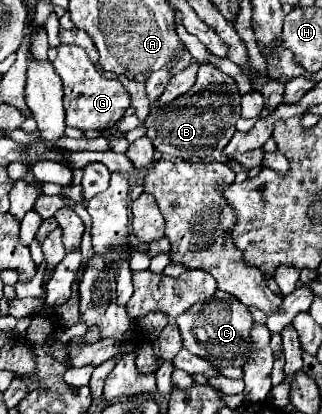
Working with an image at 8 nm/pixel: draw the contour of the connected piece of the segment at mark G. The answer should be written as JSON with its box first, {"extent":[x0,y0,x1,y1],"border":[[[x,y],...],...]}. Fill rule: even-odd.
{"extent":[54,45,130,131],"border":[[[58,45],[58,57],[54,61],[54,69],[64,85],[64,109],[66,109],[66,125],[82,131],[94,129],[102,131],[118,123],[124,111],[130,107],[130,95],[122,87],[118,79],[106,79],[92,65],[84,49],[72,45]]]}

